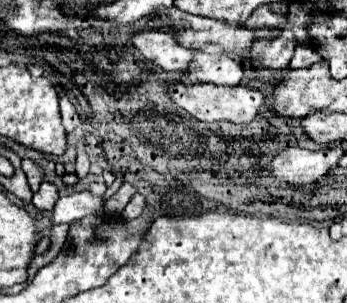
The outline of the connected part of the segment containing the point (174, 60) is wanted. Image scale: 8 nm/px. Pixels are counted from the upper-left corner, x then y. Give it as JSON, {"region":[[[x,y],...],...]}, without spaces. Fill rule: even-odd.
{"region":[[[145,30],[133,36],[133,44],[139,52],[151,60],[155,66],[167,72],[187,72],[189,64],[195,56],[195,50],[179,46],[179,42],[169,32],[159,30]]]}

